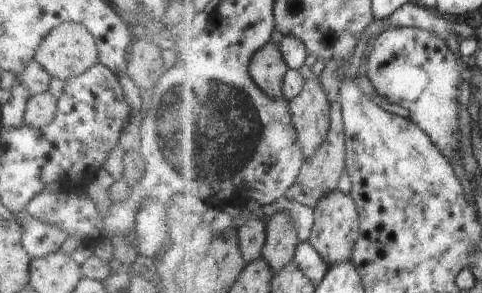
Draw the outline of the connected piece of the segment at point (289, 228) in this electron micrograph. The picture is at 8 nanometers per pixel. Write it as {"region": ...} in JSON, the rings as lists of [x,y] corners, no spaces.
{"region":[[[288,212],[267,219],[268,241],[263,254],[276,274],[286,269],[293,261],[302,240],[298,228]]]}

